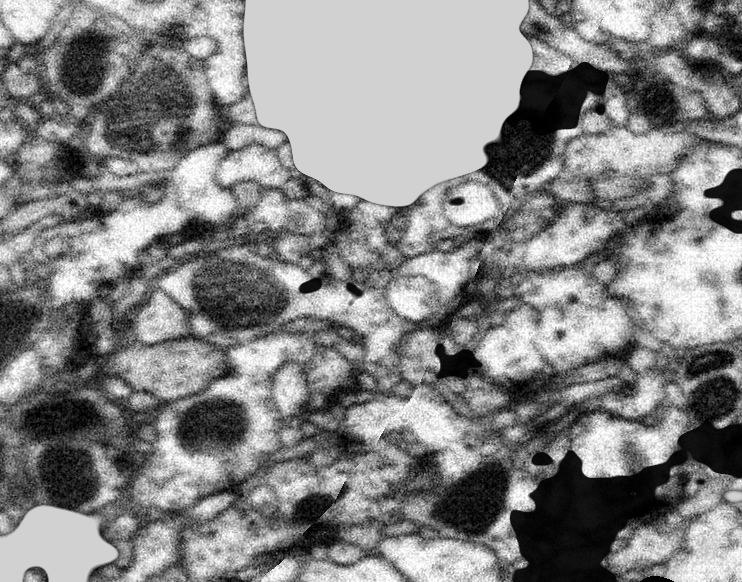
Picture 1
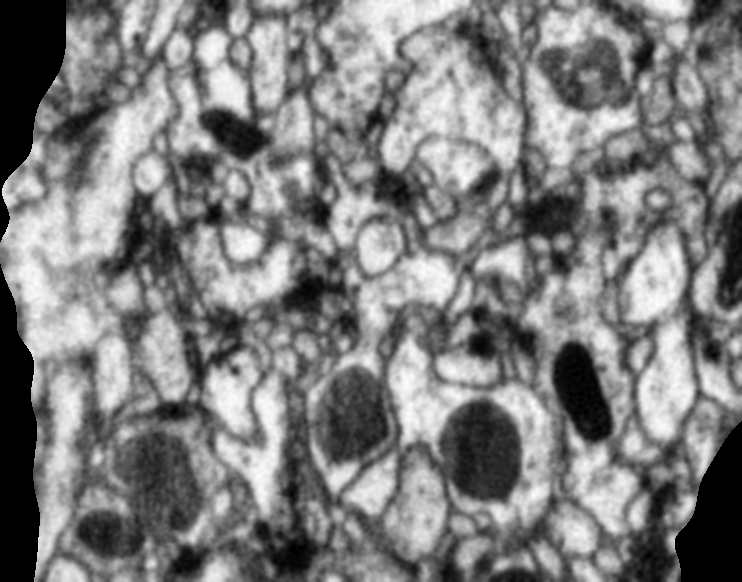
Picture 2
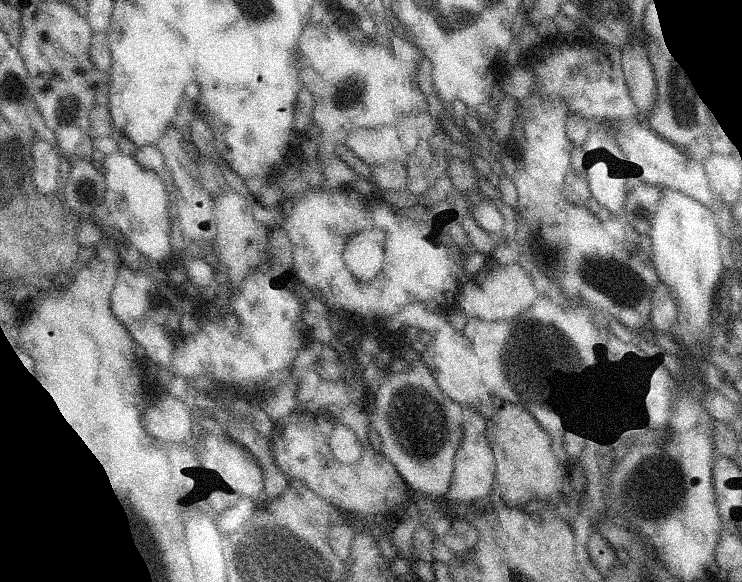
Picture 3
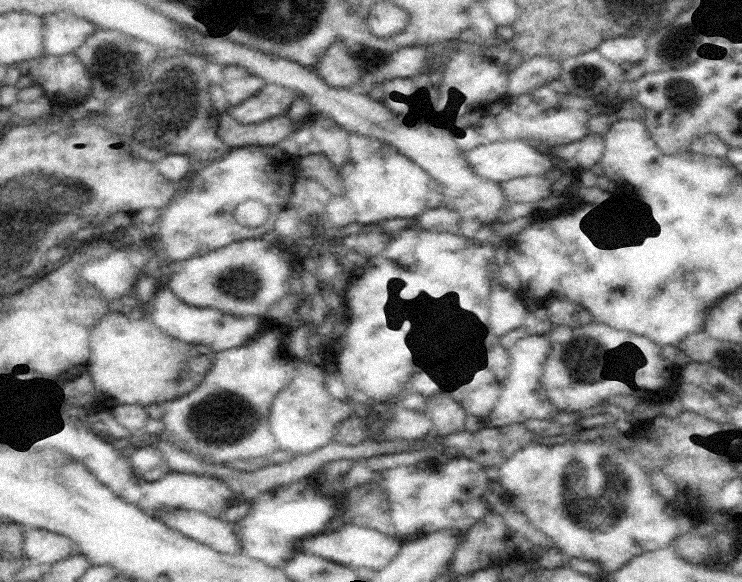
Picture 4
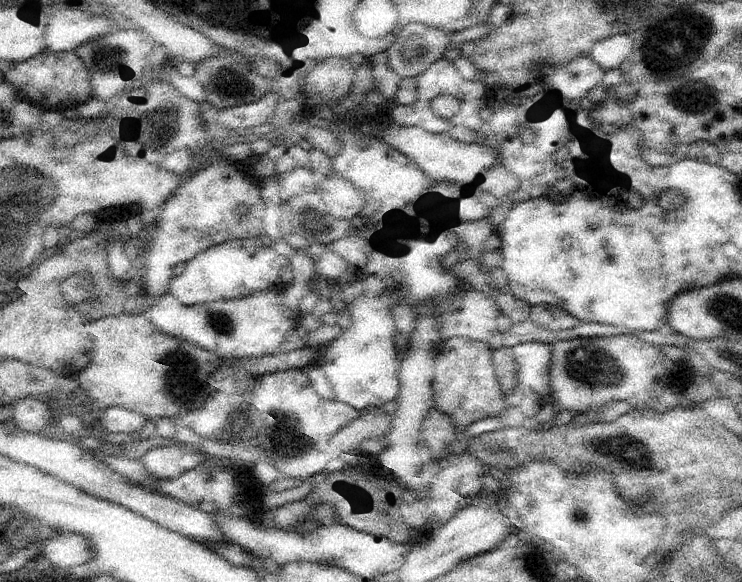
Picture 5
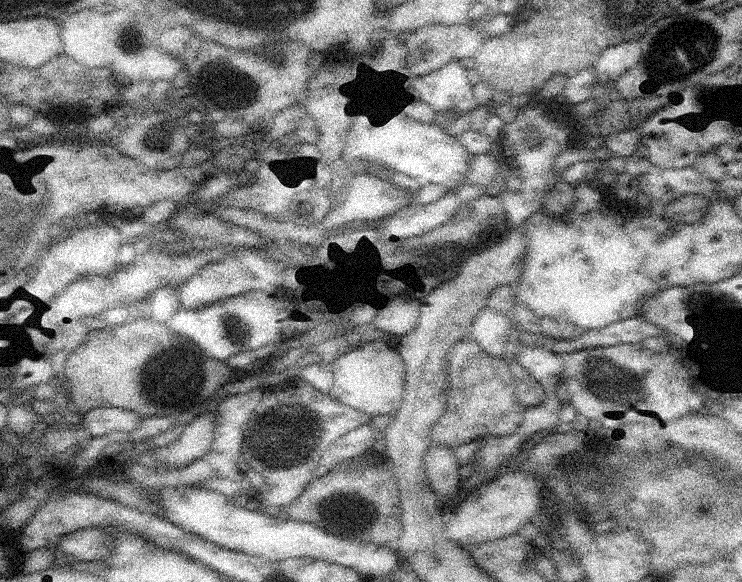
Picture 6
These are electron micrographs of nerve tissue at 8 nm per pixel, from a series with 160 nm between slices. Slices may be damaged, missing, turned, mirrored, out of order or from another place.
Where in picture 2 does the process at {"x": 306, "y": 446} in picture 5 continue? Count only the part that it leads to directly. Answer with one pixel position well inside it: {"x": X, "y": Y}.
{"x": 474, "y": 363}

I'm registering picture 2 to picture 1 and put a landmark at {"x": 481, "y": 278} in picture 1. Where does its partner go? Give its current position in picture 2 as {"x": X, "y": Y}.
{"x": 378, "y": 186}

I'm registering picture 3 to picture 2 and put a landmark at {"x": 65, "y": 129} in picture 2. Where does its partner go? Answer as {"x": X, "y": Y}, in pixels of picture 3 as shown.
{"x": 28, "y": 310}

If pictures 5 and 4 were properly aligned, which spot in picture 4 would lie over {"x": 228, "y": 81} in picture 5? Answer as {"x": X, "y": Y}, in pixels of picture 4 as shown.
{"x": 235, "y": 84}

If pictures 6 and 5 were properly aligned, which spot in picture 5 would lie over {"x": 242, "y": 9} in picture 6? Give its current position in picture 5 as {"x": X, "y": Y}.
{"x": 235, "y": 6}

